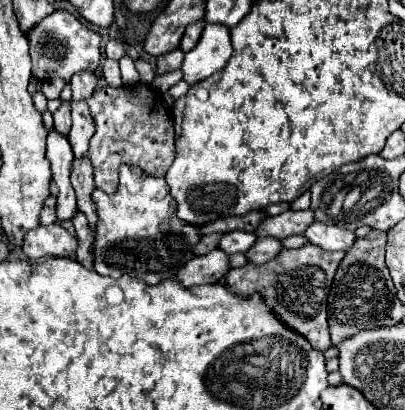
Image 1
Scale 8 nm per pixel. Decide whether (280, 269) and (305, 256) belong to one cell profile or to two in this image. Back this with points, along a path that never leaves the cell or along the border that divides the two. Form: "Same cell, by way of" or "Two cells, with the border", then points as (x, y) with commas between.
Same cell, by way of (292, 265)

